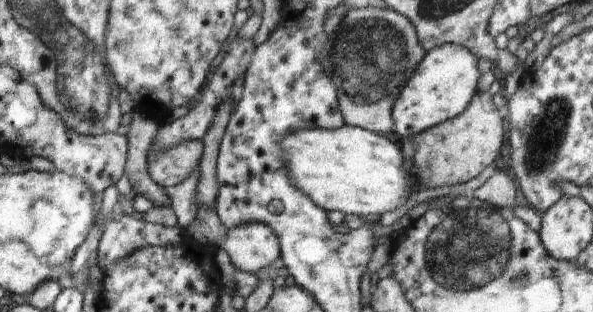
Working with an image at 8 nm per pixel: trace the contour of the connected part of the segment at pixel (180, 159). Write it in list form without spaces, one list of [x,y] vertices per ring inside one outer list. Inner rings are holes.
[[[197,139],[181,141],[165,158],[161,152],[156,154],[155,149],[150,149],[147,173],[159,186],[178,185],[199,164],[203,146],[204,143]]]

